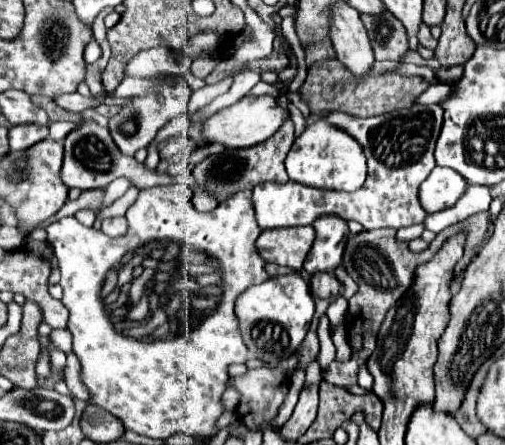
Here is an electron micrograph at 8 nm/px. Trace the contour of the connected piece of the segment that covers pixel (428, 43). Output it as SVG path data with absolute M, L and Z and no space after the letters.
M422 23L422 25L420 25L420 29L418 29L416 37L418 37L420 45L424 45L424 47L428 47L428 49L434 49L434 47L436 47L436 39L430 35L430 27L428 27L426 23Z

